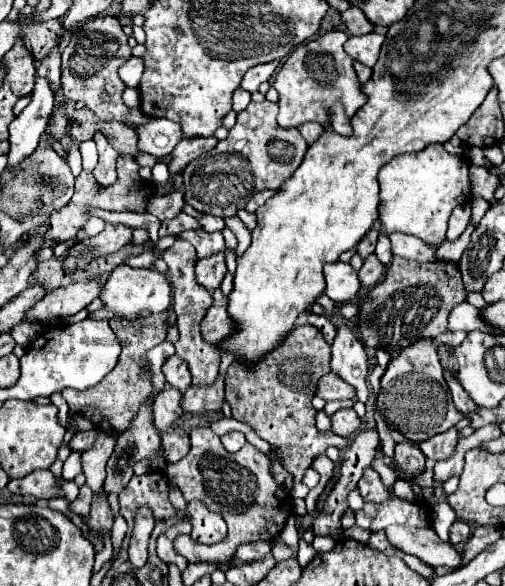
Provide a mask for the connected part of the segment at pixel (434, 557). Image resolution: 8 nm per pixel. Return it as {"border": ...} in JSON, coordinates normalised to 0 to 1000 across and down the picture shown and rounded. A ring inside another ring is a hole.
{"border":[[[770,899],[766,920],[782,937],[822,947],[834,957],[850,961],[853,968],[913,964],[909,940],[893,930],[893,944],[889,944],[889,927],[873,923],[869,913],[857,906],[857,899],[794,899],[794,903]]]}

